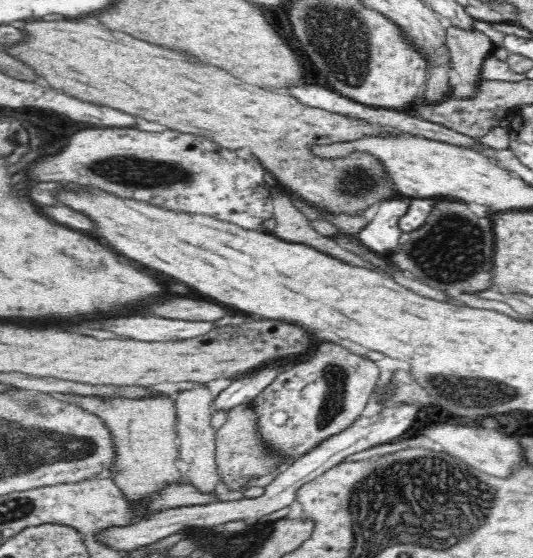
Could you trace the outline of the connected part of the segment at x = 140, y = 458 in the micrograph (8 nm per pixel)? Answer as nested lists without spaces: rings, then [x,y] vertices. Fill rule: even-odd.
[[[58,394],[57,397],[97,415],[104,422],[115,449],[115,458],[109,469],[111,479],[130,503],[156,497],[166,485],[182,481],[182,473],[176,468],[176,455],[179,454],[176,445],[177,405],[168,394],[145,398],[102,398],[80,394]]]

